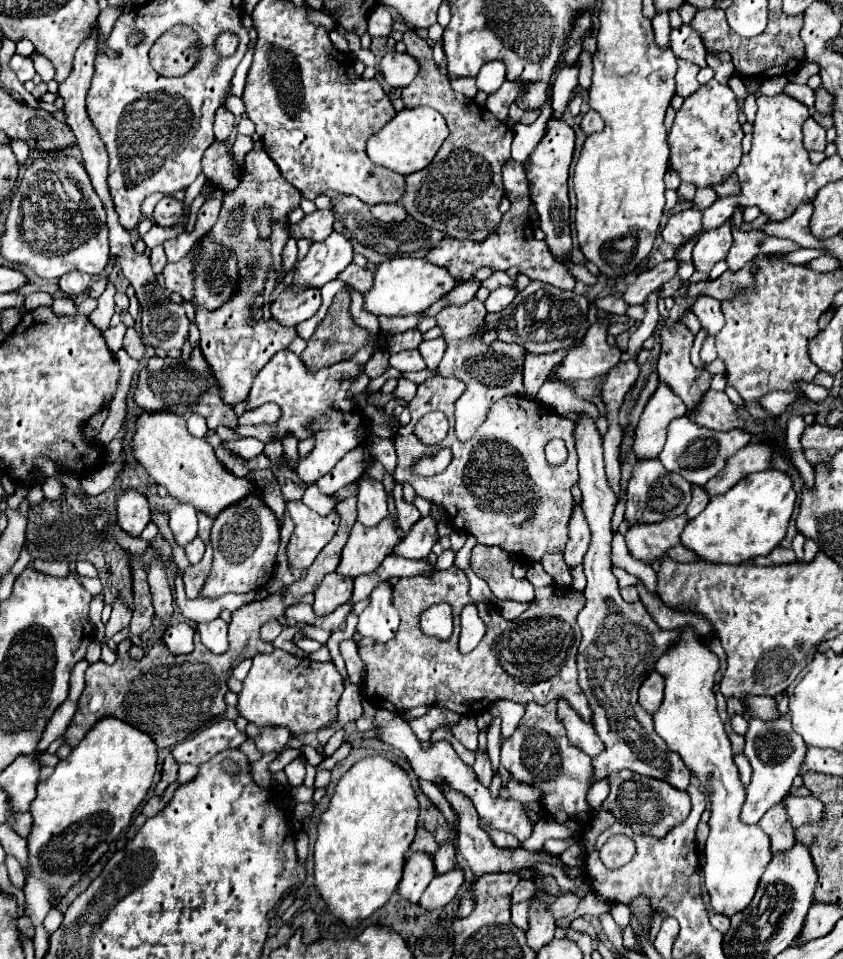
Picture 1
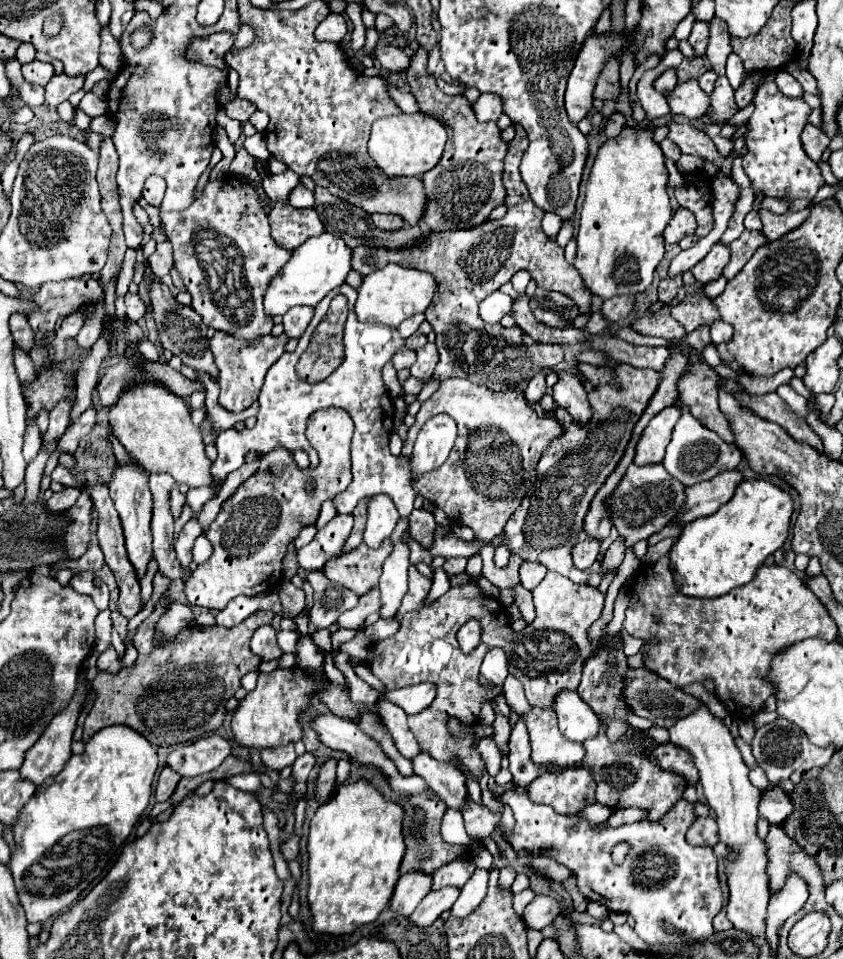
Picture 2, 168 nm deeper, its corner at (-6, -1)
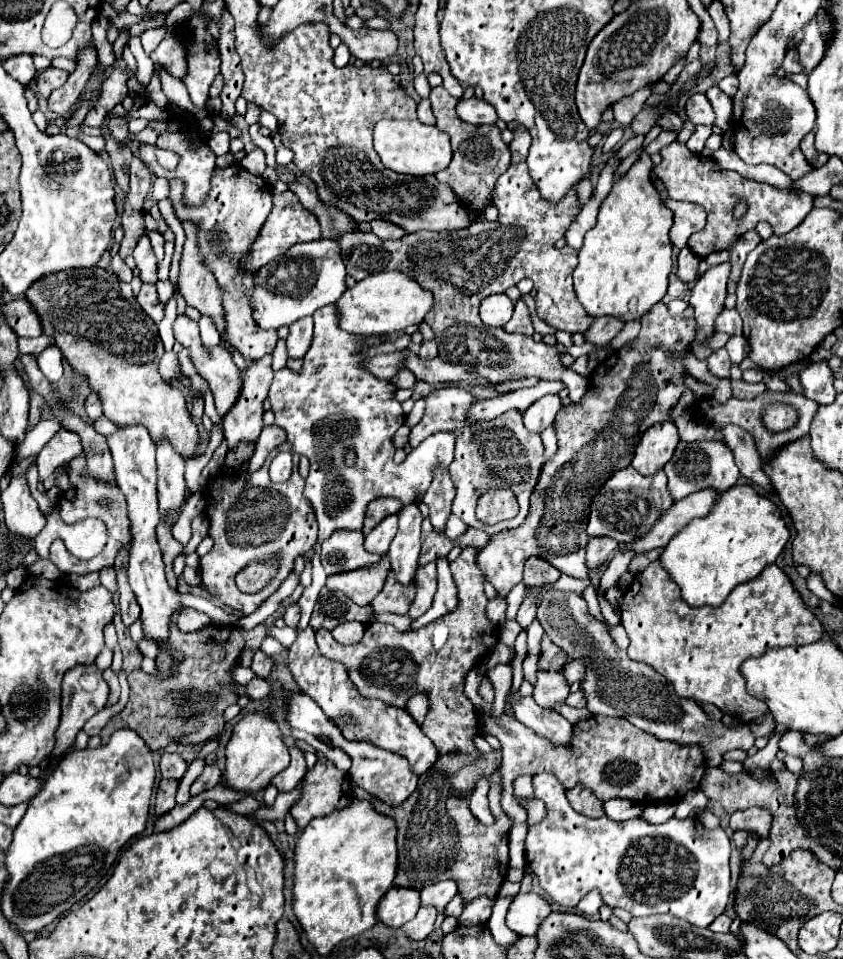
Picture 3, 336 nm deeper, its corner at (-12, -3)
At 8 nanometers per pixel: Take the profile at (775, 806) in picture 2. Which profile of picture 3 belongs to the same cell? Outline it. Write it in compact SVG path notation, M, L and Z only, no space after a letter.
M753 807L753 809L745 809L745 811L737 811L731 815L731 829L733 831L753 831L761 837L769 837L769 829L771 829L771 813L767 813L767 809L763 807Z

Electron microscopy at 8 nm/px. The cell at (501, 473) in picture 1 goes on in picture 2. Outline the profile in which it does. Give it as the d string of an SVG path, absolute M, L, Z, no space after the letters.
M445 379L421 405L415 423L409 427L409 439L403 445L403 455L411 455L423 423L433 413L447 413L453 417L459 427L459 435L443 467L417 477L415 489L419 495L443 509L451 521L465 523L473 529L477 539L489 541L503 533L505 523L535 481L535 467L543 449L553 439L561 437L563 429L553 417L539 417L517 389L491 391L489 387L467 379Z

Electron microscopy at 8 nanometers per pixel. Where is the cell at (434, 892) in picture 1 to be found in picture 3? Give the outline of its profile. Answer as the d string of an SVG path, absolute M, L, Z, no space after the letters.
M421 907L417 911L417 915L407 923L403 925L401 929L407 933L409 939L425 939L431 931L433 931L433 923L437 919L437 909L435 907Z

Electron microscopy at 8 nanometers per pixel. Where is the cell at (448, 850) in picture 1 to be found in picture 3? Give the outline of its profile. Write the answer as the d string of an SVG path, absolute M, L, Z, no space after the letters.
M453 879L433 883L421 891L421 905L439 907L439 913L443 913L445 905L453 899L455 893L457 893L457 883Z

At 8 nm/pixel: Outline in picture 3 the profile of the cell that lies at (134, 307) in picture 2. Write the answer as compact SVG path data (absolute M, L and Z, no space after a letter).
M143 283L141 293L137 295L137 303L141 305L141 309L155 321L159 323L163 319L163 305L157 299L157 289L153 283Z

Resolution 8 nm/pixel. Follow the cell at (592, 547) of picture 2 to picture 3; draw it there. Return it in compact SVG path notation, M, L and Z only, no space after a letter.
M597 585L597 601L599 601L599 607L601 607L601 613L603 613L603 617L605 617L605 621L609 623L609 625L619 625L619 611L615 609L615 607L611 607L609 605L609 601L601 595L601 591L599 591L599 585Z

